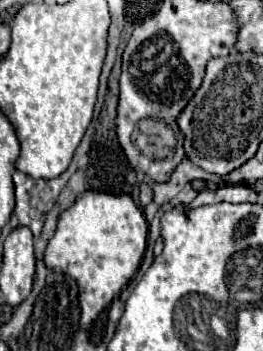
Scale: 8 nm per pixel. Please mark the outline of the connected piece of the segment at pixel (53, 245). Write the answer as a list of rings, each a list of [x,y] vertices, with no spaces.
[[[87,189],[69,209],[61,211],[55,235],[45,249],[45,263],[51,271],[71,275],[79,287],[79,329],[87,329],[101,309],[135,277],[145,253],[147,221],[131,195],[103,195]]]

